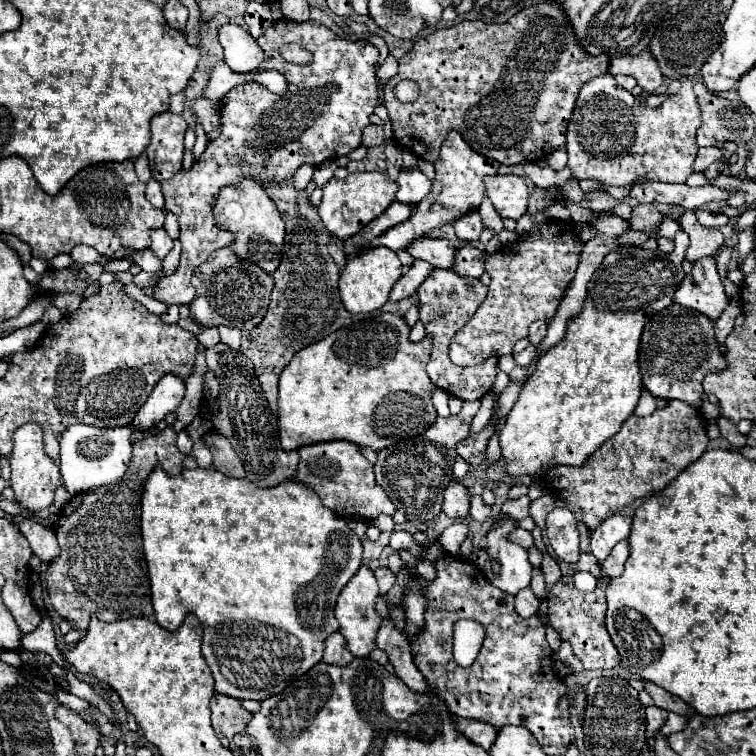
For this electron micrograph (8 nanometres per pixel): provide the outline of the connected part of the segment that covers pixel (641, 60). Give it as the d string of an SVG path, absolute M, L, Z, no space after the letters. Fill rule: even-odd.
M645 50L639 56L615 58L609 66L609 72L613 76L615 74L633 76L645 94L655 94L663 84L663 74L661 74L661 70L649 50Z

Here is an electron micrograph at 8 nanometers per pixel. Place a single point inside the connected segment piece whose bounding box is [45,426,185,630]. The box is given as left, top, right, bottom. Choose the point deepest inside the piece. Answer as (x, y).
(101, 572)

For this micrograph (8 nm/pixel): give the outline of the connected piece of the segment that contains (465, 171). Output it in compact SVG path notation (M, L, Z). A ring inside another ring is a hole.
M451 130L441 146L441 154L439 154L439 160L435 162L435 182L433 182L433 190L431 194L419 202L415 206L415 212L409 220L393 226L391 230L387 230L385 234L381 234L379 238L375 238L371 242L371 246L387 246L391 250L403 250L403 246L409 246L409 242L413 242L415 238L421 238L425 236L429 230L433 228L439 228L443 224L449 224L449 222L455 222L457 218L473 212L473 210L479 210L483 198L485 198L485 184L483 184L483 178L487 174L497 174L499 170L499 162L491 160L491 158L483 158L481 154L477 154L475 150L471 150L463 138Z

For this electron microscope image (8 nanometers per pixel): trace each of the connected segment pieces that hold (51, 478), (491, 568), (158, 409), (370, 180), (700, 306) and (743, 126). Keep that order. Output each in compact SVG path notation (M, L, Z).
M29 422L15 432L15 446L9 462L11 462L11 488L15 492L17 502L31 512L49 508L53 504L53 492L61 484L59 482L61 474L59 466L43 450L43 432L39 424Z
M503 518L501 524L487 532L489 560L483 566L483 574L491 586L515 596L531 583L533 566L527 560L527 552L507 540L507 532L517 528L517 522Z
M173 374L163 376L161 382L157 382L153 392L149 394L149 398L143 404L143 408L139 410L139 414L135 414L131 426L137 432L151 430L155 424L165 420L167 414L175 412L175 408L181 404L183 394L185 394L185 386L183 386L181 378L177 378Z
M353 172L343 180L331 178L323 188L323 202L319 206L319 216L333 236L345 240L357 234L365 224L375 220L395 200L397 190L399 184L389 180L389 176L383 172Z
M713 256L699 258L699 262L693 264L693 270L675 290L673 302L693 308L711 320L717 320L721 316L721 312L729 304L729 298L723 290Z
M695 82L695 94L701 106L703 126L697 130L699 146L723 148L725 142L743 144L753 138L753 116L747 108L729 102L727 98L707 94L701 82Z

